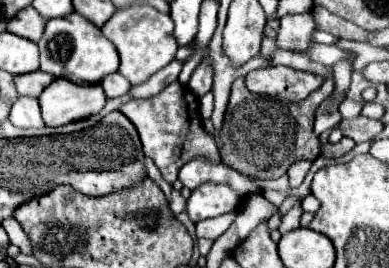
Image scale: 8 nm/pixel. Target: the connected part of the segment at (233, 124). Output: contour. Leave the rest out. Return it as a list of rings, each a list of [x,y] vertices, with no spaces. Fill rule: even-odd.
[[[238,78],[232,84],[232,94],[222,126],[222,142],[224,142],[222,162],[254,178],[272,180],[284,176],[290,164],[296,162],[298,158],[314,160],[320,152],[318,138],[312,134],[314,110],[322,100],[326,100],[332,94],[332,90],[334,90],[334,82],[324,80],[324,84],[316,88],[304,102],[290,104],[290,108],[280,108],[280,106],[274,108],[270,104],[246,104],[254,96],[248,92],[244,78]]]

